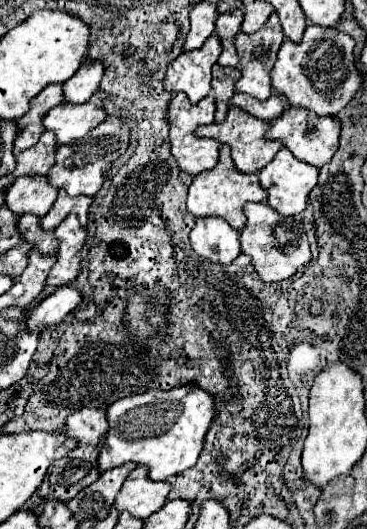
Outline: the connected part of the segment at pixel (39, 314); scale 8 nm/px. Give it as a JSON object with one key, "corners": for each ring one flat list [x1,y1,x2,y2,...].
{"corners":[[59,287,55,293,45,297,37,307,27,311,27,329,43,331,51,325,59,325,67,313,71,313,81,303,81,293,71,287]]}

